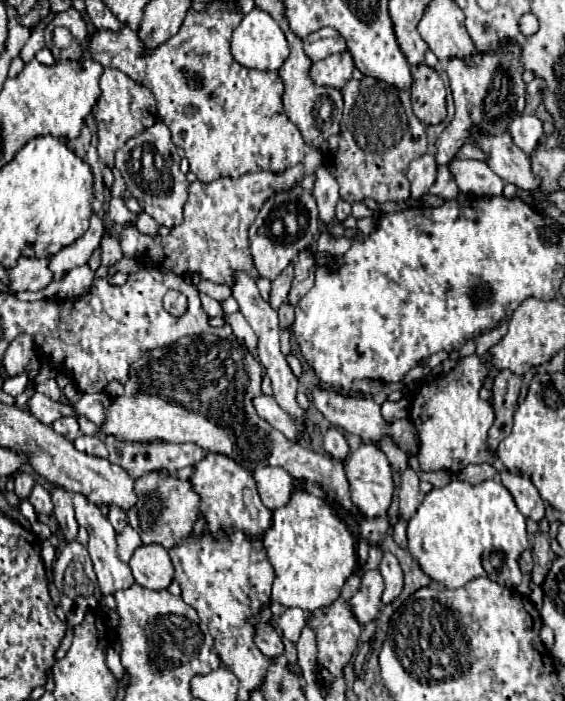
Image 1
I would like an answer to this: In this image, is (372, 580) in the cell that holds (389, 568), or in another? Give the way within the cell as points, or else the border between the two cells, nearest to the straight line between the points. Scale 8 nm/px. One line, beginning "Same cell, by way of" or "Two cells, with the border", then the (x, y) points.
Two cells, with the border (377, 569), (380, 571), (380, 574), (382, 574), (382, 578), (384, 579), (384, 591), (381, 597), (383, 605)

